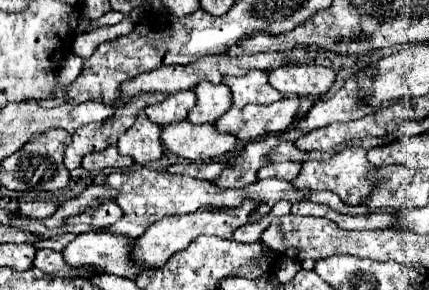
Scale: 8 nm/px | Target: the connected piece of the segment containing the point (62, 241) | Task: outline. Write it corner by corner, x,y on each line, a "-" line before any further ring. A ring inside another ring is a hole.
60,234
60,236
54,236
50,240
40,240
40,242
34,242
34,248
36,250
40,250
40,248
64,248
70,242
70,236
72,234

